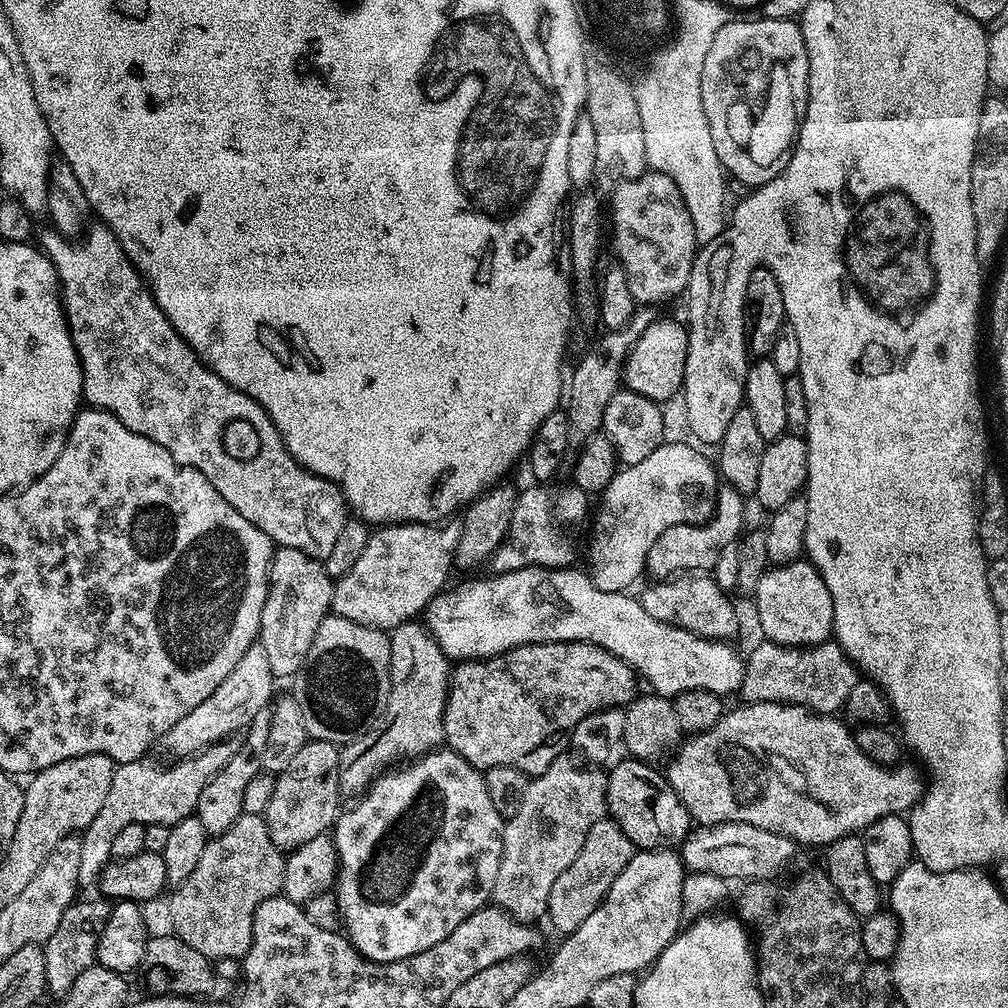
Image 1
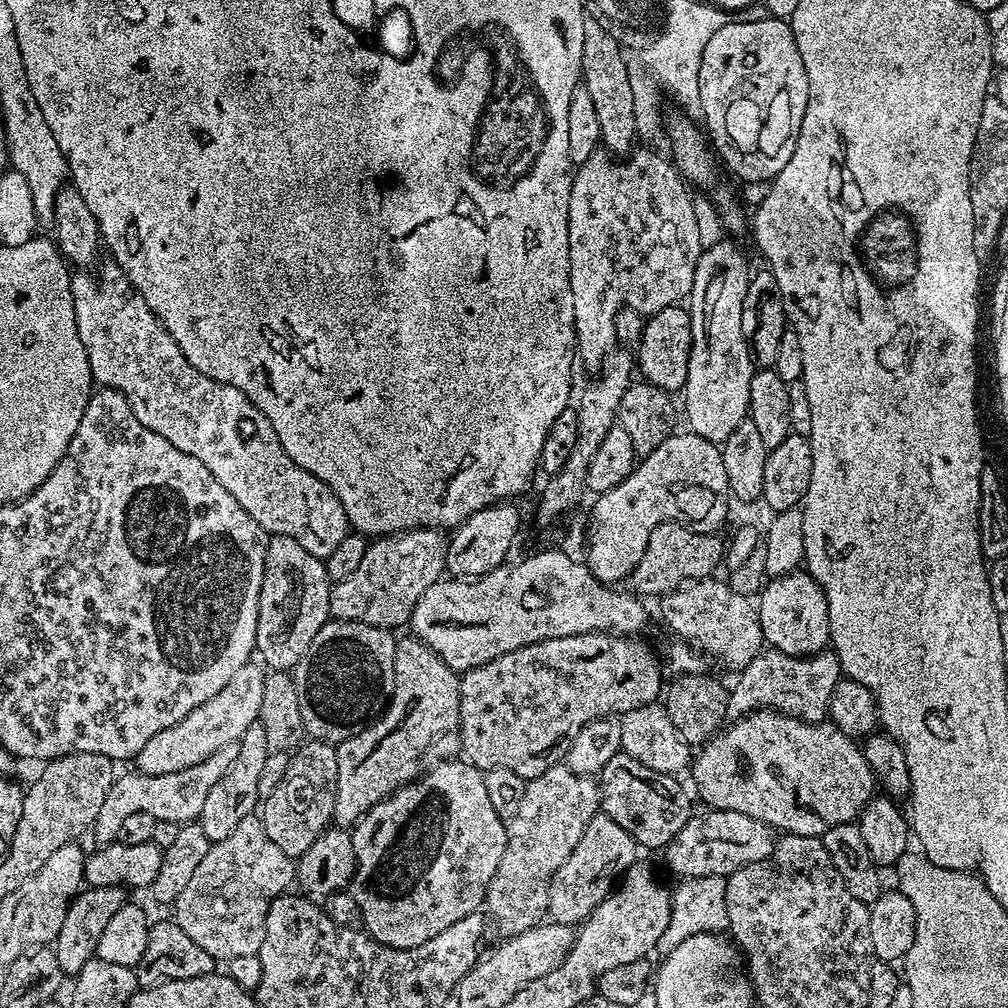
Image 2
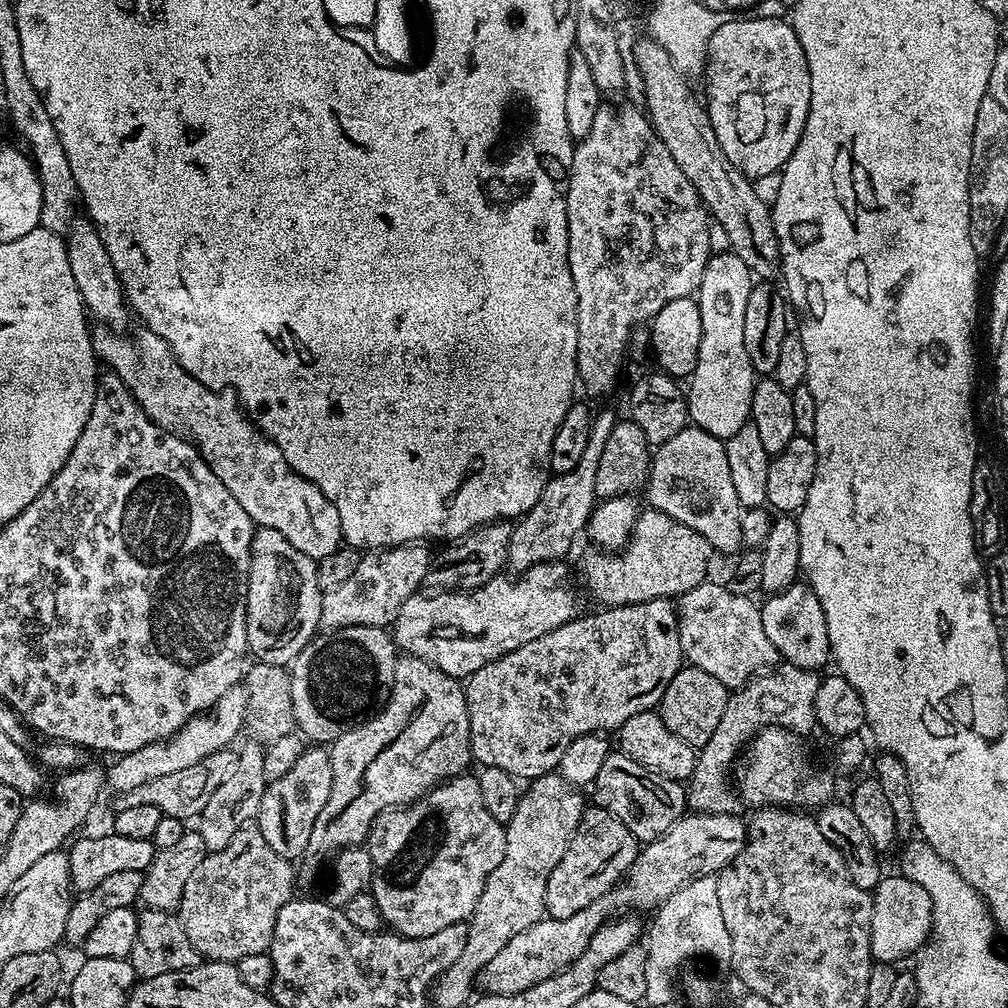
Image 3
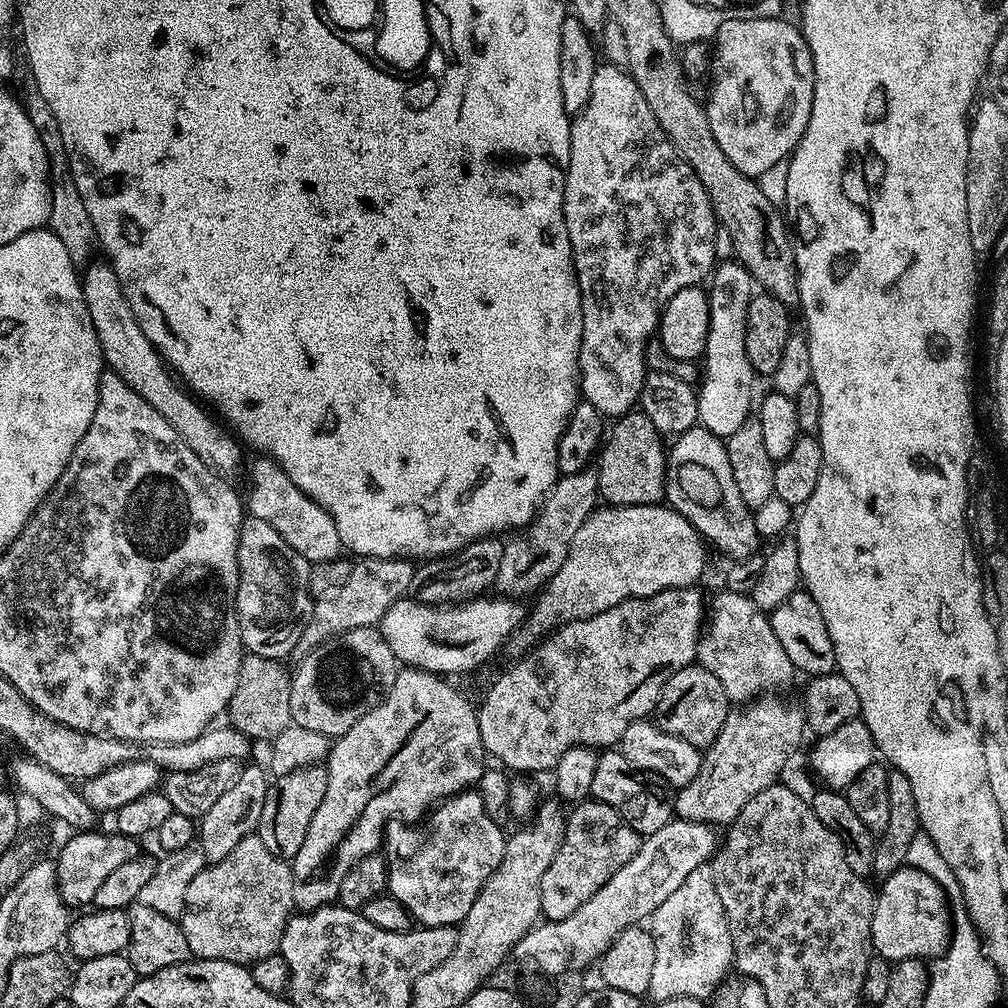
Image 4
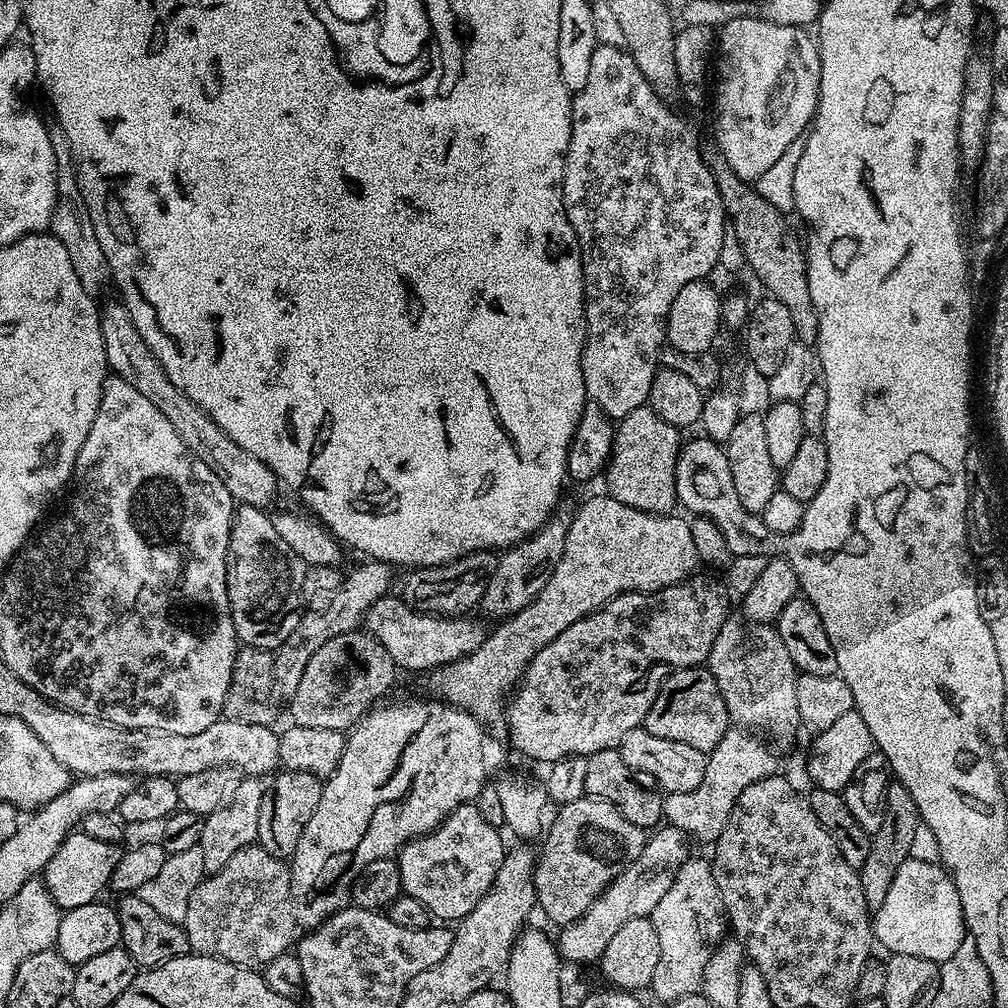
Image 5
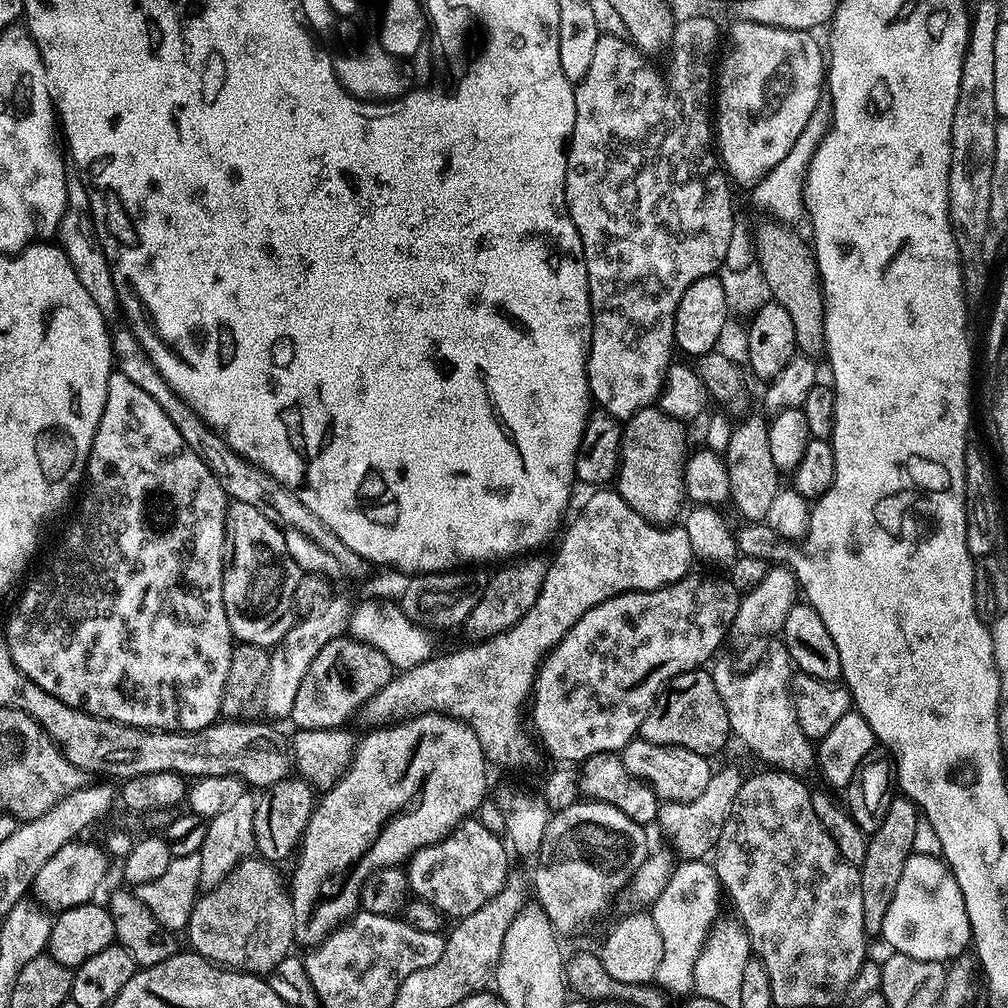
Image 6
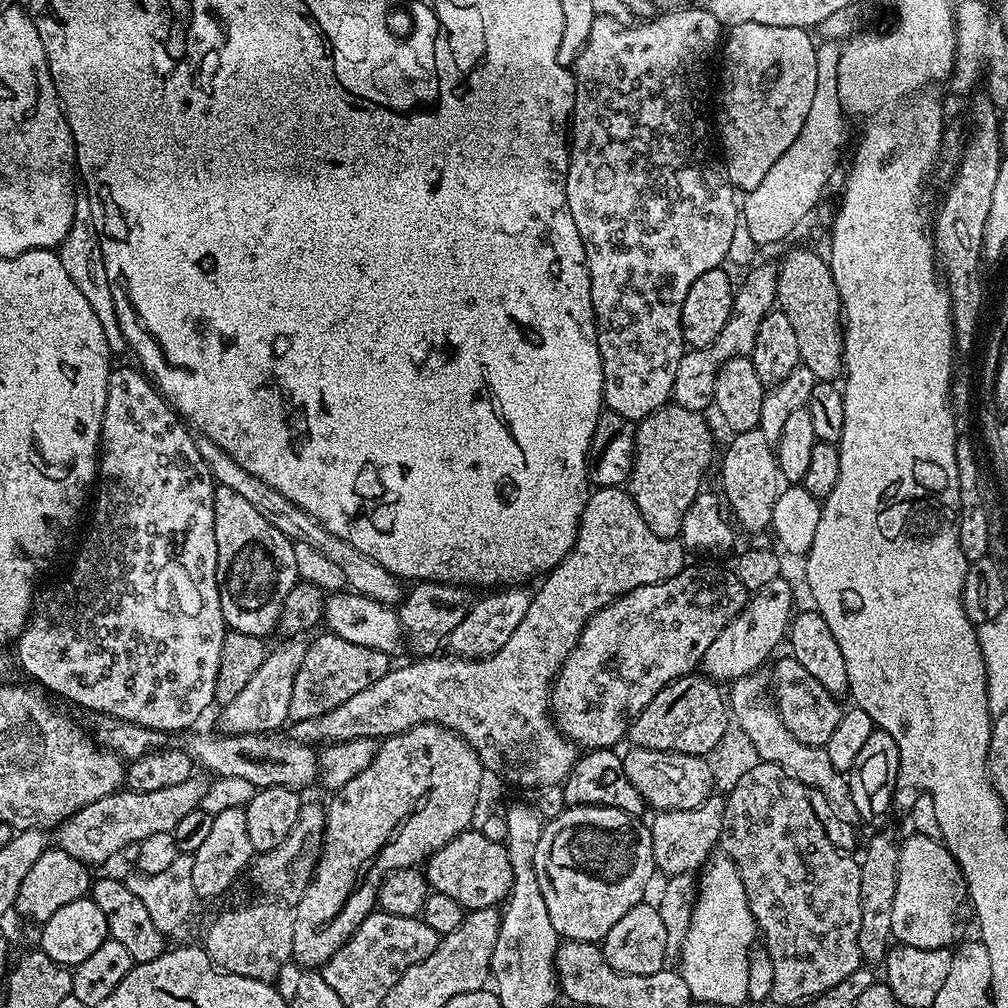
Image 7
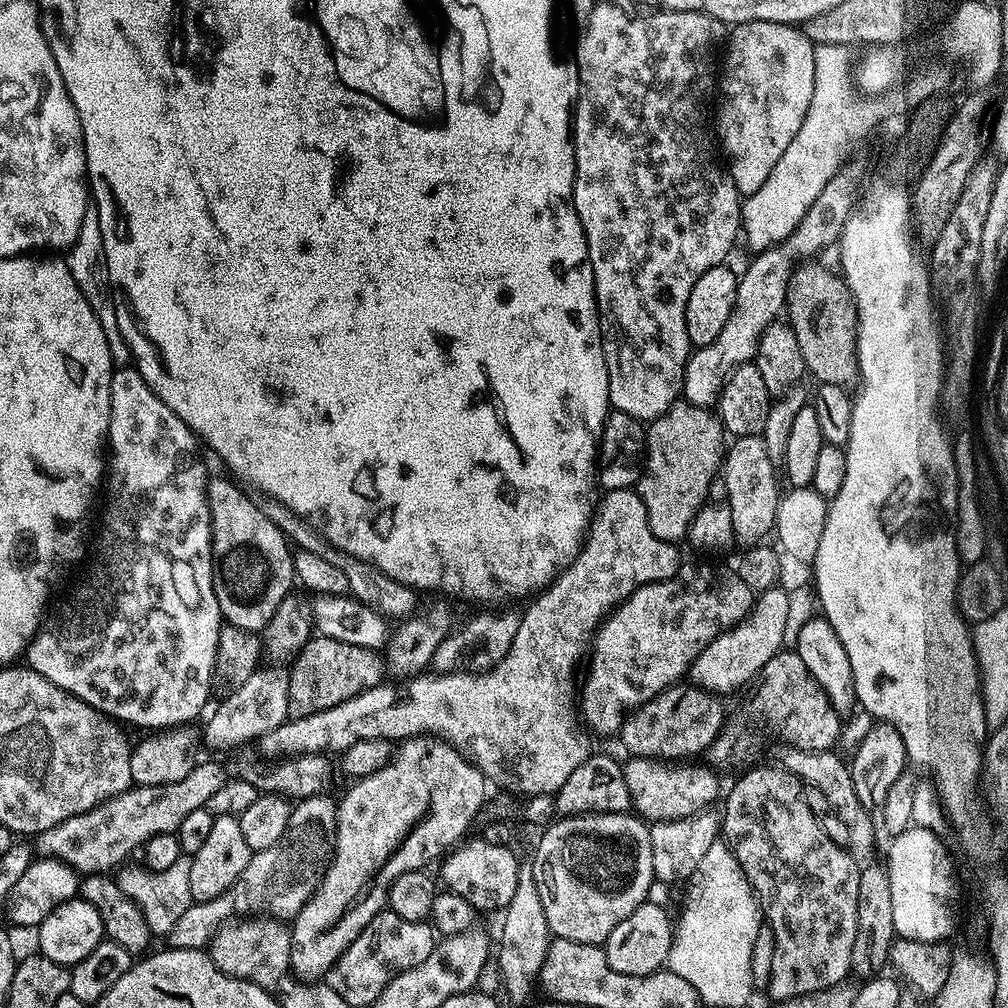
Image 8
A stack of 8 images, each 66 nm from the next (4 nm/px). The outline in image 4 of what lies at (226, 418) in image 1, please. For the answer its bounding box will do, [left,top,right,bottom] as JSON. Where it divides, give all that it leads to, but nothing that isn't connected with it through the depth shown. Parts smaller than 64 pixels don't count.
[246,459,342,565]

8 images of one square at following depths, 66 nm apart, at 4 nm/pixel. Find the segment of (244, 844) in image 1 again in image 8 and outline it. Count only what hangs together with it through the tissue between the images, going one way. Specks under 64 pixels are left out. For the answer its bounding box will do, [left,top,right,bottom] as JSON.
[210,918,292,989]

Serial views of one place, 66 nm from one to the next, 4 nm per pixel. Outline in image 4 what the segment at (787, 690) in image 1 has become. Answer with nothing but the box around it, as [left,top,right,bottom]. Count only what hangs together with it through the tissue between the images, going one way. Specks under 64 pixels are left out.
[674,694,806,826]

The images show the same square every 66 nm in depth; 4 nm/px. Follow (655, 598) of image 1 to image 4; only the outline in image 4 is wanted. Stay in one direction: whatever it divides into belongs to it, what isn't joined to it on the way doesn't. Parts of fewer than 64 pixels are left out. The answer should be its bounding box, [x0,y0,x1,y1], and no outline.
[696,590,797,706]

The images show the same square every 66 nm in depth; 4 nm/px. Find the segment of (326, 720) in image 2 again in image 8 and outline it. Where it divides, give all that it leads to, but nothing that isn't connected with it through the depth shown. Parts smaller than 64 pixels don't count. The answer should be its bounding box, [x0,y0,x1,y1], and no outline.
[287,634,386,718]

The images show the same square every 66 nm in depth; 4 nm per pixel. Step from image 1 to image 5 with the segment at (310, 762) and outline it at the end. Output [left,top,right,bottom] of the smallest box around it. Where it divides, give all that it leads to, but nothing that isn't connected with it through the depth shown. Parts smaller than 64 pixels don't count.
[256,771,323,858]

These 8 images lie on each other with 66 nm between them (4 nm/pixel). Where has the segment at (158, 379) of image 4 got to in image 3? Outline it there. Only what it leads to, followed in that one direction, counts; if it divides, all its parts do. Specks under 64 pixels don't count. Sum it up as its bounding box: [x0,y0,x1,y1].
[66,218,130,333]

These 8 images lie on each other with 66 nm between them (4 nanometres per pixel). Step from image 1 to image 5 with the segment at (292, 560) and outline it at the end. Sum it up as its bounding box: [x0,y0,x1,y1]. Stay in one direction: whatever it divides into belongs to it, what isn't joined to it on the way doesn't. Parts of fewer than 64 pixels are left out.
[228,504,306,650]

